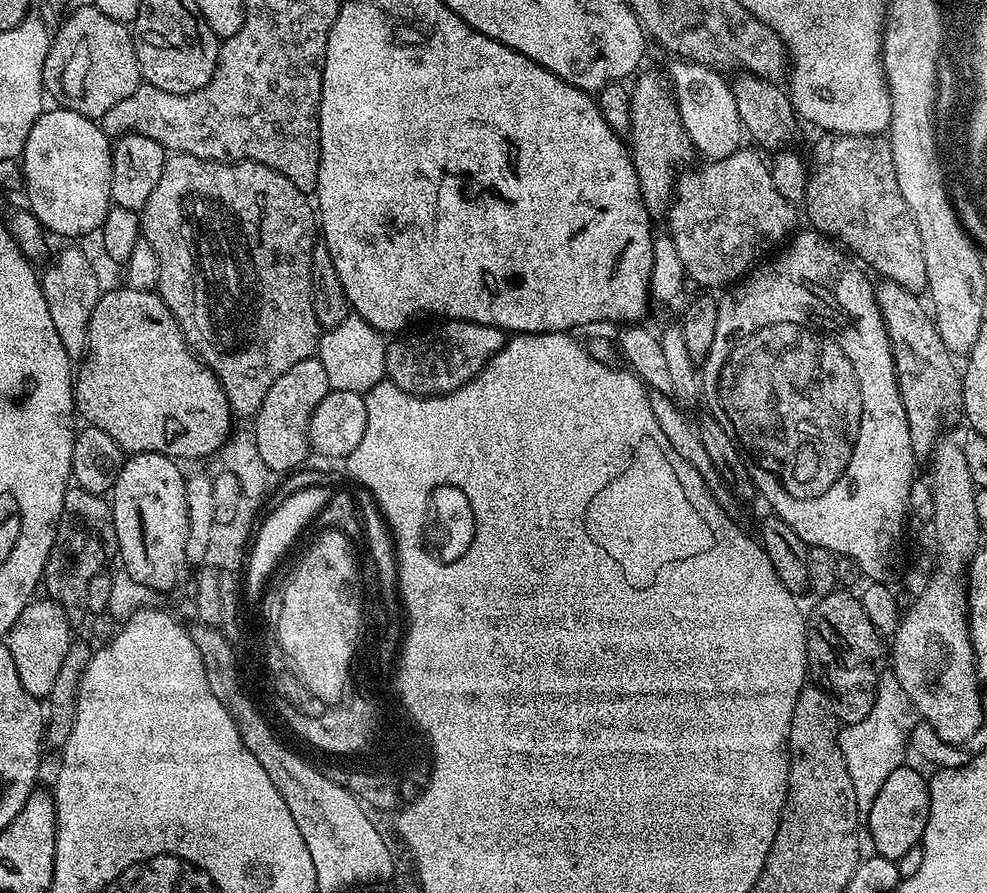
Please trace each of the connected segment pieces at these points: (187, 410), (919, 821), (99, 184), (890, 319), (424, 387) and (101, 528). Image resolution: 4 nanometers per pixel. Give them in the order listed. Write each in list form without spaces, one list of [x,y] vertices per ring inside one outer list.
[[[121,286],[121,288],[112,288],[109,292],[107,289],[101,295],[100,301],[94,306],[94,314],[90,314],[88,351],[84,354],[84,359],[78,368],[78,375],[74,380],[74,399],[79,415],[84,415],[88,419],[85,421],[91,427],[110,434],[110,438],[114,438],[114,442],[118,442],[118,446],[125,454],[153,452],[154,454],[169,456],[171,460],[177,462],[200,460],[203,456],[215,457],[234,432],[234,428],[232,428],[234,413],[230,402],[226,398],[226,394],[222,390],[222,386],[218,382],[218,378],[205,366],[203,360],[188,347],[186,338],[182,334],[182,330],[178,326],[174,314],[170,314],[170,310],[165,306],[162,298],[155,291],[143,292],[137,288]]]
[[[903,766],[894,770],[882,785],[866,823],[866,836],[872,839],[875,855],[898,861],[924,839],[926,822],[930,818],[928,780],[916,768]]]
[[[49,107],[40,113],[26,138],[22,153],[23,191],[28,192],[27,207],[49,233],[56,236],[88,236],[99,233],[106,214],[113,207],[110,178],[112,177],[112,144],[97,121],[69,108]]]
[[[881,279],[879,283],[875,285],[876,301],[894,358],[898,394],[908,415],[910,442],[917,461],[924,462],[941,439],[944,424],[961,415],[964,407],[960,389],[962,376],[952,365],[953,353],[942,342],[933,313],[926,304],[924,309],[921,297],[898,286],[898,282]]]
[[[445,319],[429,332],[400,334],[386,350],[386,376],[402,390],[415,396],[445,396],[466,386],[502,350],[506,333],[501,328],[469,320]]]
[[[75,486],[69,487],[60,520],[56,523],[50,558],[46,558],[43,580],[49,590],[49,600],[62,606],[73,626],[80,626],[86,617],[86,589],[90,587],[94,574],[105,571],[117,552],[111,503],[104,496],[90,494]]]

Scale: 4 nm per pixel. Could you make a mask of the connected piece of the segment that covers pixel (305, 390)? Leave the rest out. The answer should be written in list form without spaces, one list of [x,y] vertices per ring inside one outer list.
[[[319,358],[303,360],[290,366],[290,370],[286,370],[286,374],[282,374],[282,378],[278,378],[274,386],[270,386],[270,391],[254,417],[256,423],[254,433],[260,463],[267,471],[269,468],[272,472],[292,472],[307,456],[310,456],[308,442],[310,418],[318,402],[326,398],[329,390],[326,369],[323,368]]]

